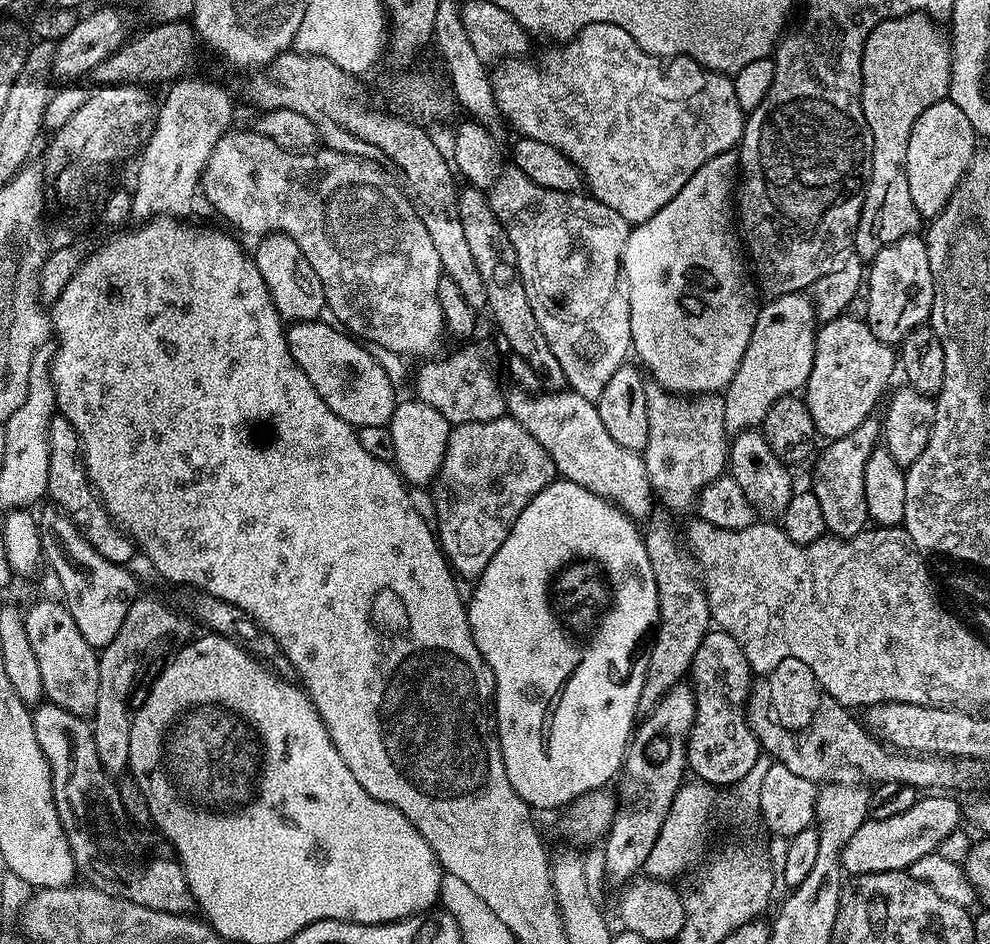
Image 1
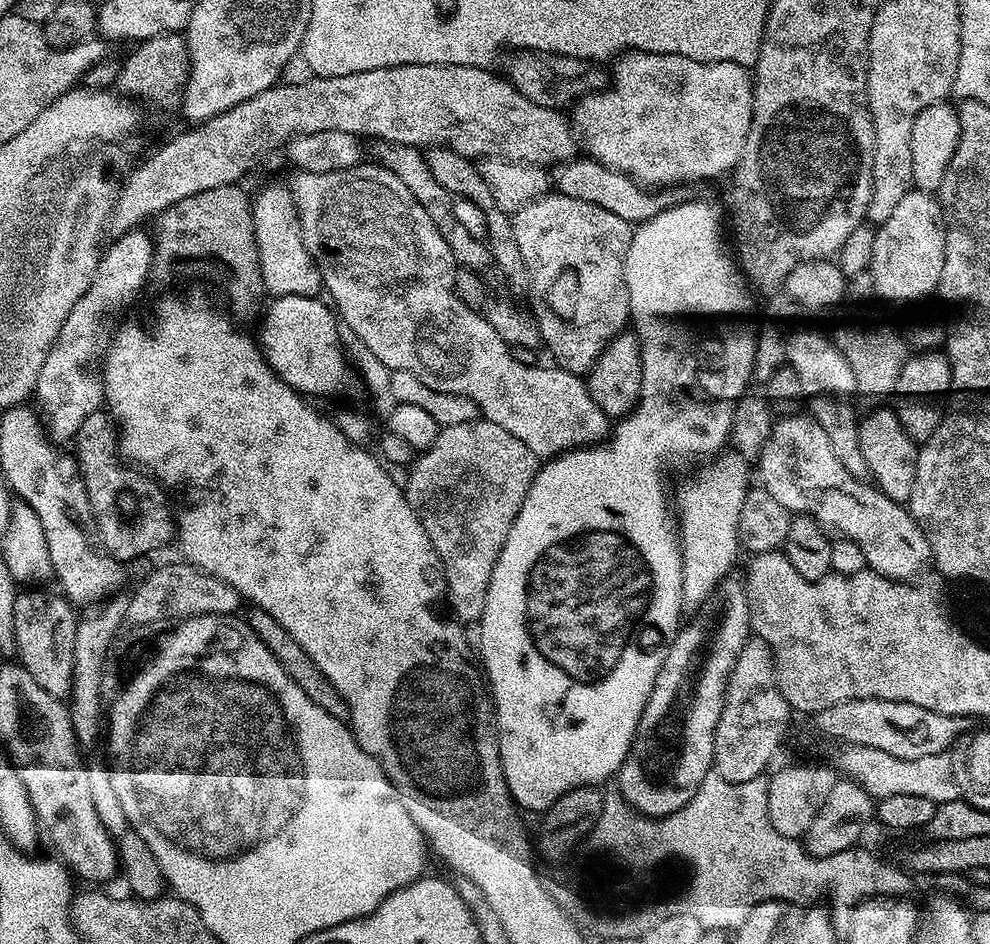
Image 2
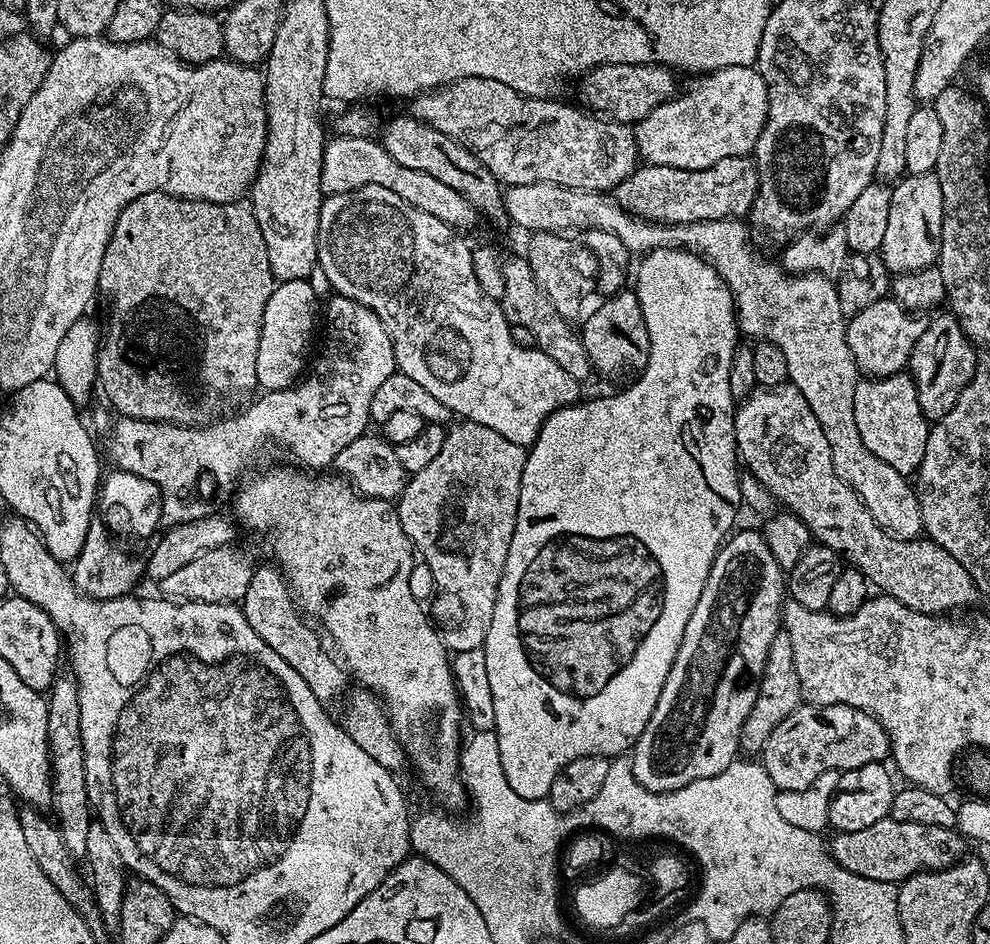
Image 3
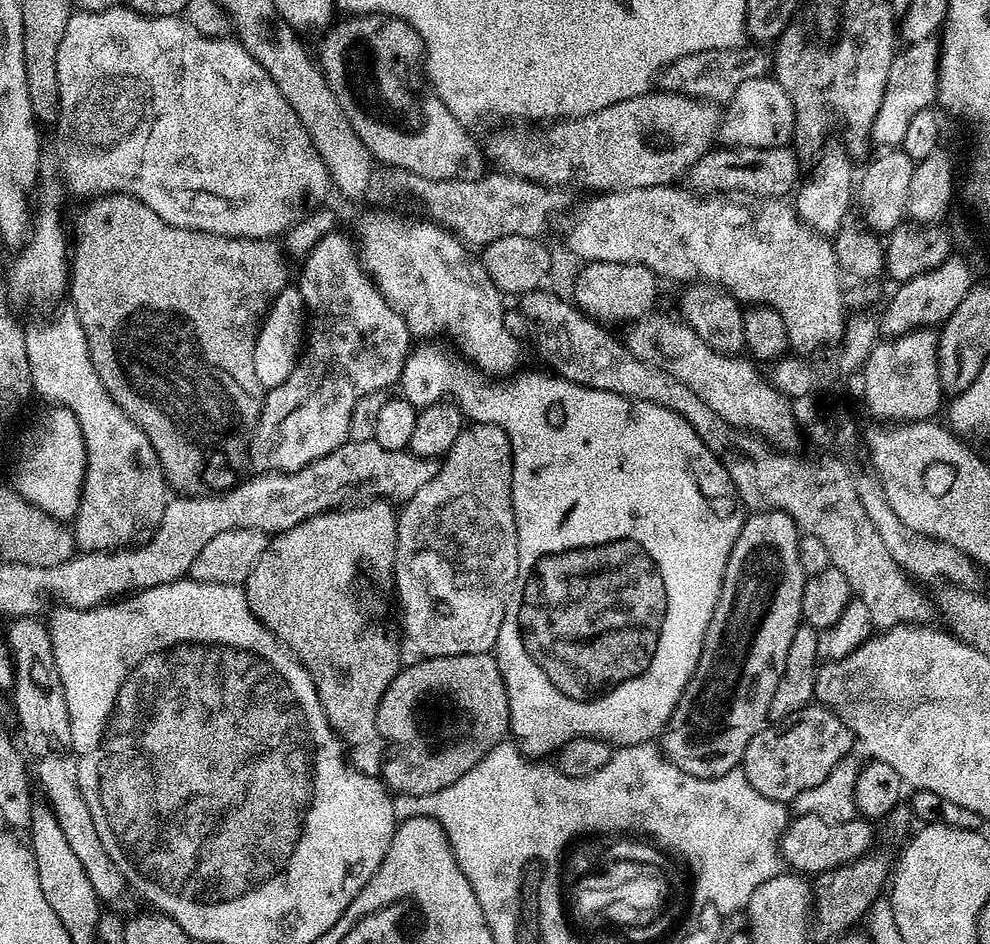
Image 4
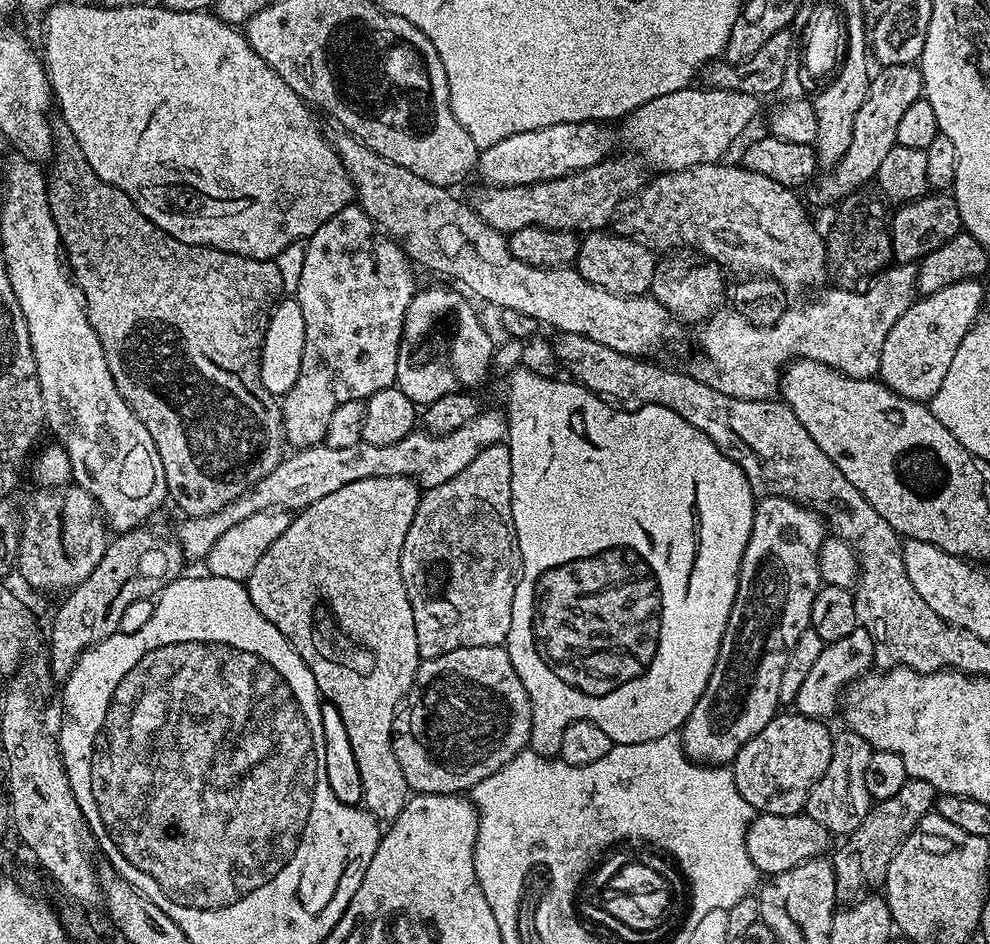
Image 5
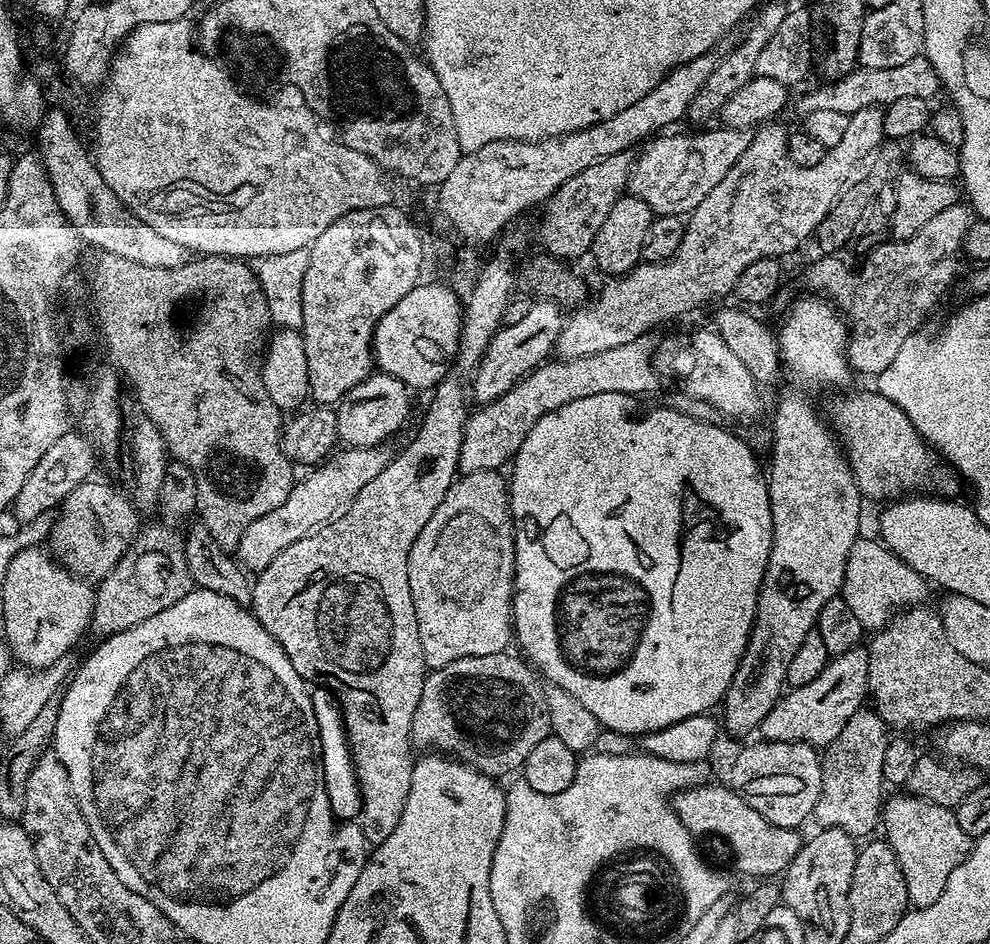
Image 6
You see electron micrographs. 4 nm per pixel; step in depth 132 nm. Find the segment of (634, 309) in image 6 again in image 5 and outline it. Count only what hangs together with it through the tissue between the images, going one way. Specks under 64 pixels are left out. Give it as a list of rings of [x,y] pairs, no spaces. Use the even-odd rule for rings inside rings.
[[[916,64],[883,66],[879,71],[872,76],[872,84],[866,90],[866,102],[862,102],[858,114],[854,114],[854,134],[846,154],[836,161],[829,176],[819,177],[821,180],[816,196],[824,204],[835,205],[851,192],[863,189],[867,185],[864,183],[875,177],[878,166],[882,166],[882,158],[886,158],[886,154],[890,154],[890,150],[897,145],[898,122],[903,112],[914,101],[921,99],[924,83]]]

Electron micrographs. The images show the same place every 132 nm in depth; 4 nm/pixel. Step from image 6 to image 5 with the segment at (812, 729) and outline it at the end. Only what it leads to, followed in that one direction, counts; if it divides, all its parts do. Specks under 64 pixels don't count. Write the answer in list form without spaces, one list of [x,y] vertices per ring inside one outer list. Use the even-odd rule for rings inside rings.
[[[857,626],[853,632],[846,634],[846,638],[838,638],[838,642],[825,644],[818,662],[814,662],[810,669],[806,682],[802,682],[802,690],[798,690],[795,711],[801,716],[823,721],[827,721],[828,716],[834,715],[835,712],[837,715],[848,685],[865,675],[873,667],[872,660],[876,659],[876,647],[872,636],[862,626]]]

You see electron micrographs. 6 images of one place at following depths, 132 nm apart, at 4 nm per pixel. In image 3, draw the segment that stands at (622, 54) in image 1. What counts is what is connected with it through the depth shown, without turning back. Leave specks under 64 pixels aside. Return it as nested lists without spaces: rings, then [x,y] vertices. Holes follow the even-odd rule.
[[[726,66],[717,72],[701,75],[688,89],[677,91],[672,100],[662,102],[646,118],[636,121],[636,150],[641,161],[658,166],[674,166],[678,170],[706,170],[722,158],[755,153],[758,134],[768,117],[768,87],[755,67]]]

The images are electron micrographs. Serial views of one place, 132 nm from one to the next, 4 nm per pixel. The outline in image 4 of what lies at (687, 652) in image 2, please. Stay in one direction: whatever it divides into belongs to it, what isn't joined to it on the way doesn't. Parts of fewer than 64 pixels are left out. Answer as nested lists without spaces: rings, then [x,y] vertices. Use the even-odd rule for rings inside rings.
[[[752,512],[745,519],[734,550],[730,550],[720,600],[710,618],[698,666],[658,740],[660,751],[678,770],[709,780],[741,767],[750,738],[769,723],[770,698],[778,690],[790,642],[802,623],[800,603],[806,577],[800,561],[801,535],[794,518],[785,512]]]

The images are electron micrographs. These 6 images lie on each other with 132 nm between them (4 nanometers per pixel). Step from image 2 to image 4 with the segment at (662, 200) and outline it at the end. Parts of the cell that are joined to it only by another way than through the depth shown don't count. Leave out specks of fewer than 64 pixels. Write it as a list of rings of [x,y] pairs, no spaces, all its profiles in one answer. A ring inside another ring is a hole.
[[[716,146],[705,156],[698,158],[694,166],[688,168],[686,184],[691,191],[701,194],[747,194],[749,197],[784,198],[789,195],[788,191],[791,193],[797,187],[801,179],[800,164],[796,161],[795,154],[797,155],[788,146],[782,148]]]

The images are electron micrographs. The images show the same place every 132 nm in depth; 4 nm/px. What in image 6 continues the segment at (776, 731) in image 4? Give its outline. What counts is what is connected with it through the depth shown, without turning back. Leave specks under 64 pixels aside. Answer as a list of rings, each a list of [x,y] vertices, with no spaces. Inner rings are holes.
[[[756,740],[751,743],[737,754],[732,764],[732,791],[754,806],[754,810],[774,826],[799,829],[800,823],[815,813],[816,803],[822,794],[824,765],[821,753],[813,745],[802,744],[799,740]]]

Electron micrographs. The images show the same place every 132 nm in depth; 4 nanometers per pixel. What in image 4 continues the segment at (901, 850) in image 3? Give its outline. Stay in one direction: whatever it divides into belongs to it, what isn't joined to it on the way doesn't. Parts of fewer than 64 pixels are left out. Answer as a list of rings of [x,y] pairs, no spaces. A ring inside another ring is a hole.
[[[796,816],[785,828],[780,838],[780,854],[789,869],[800,874],[819,874],[834,870],[843,864],[849,864],[859,856],[873,851],[872,828],[867,819],[857,818],[846,822],[826,822],[826,818],[813,816]]]

